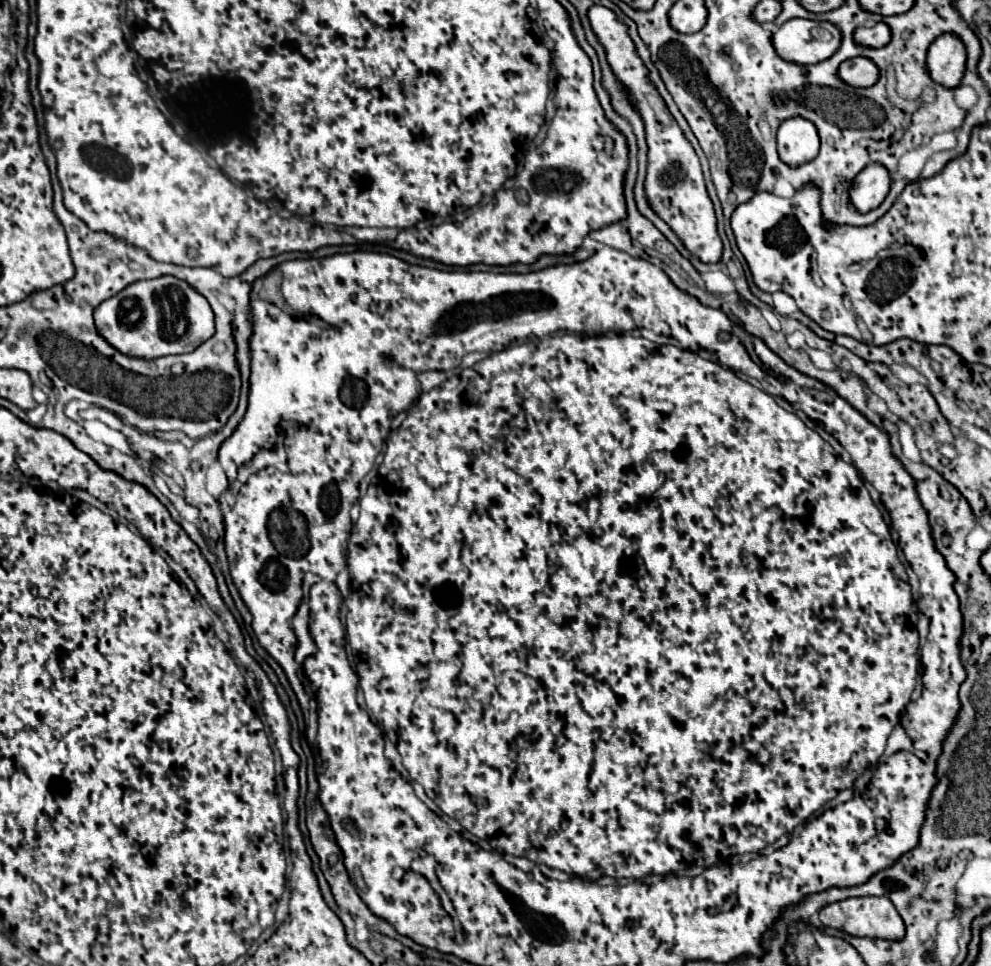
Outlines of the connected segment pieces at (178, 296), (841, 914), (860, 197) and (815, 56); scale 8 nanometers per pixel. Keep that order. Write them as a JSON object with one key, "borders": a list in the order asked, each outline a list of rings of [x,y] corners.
{"borders":[[[[170,275],[156,277],[150,281],[136,281],[128,285],[126,289],[122,289],[114,297],[98,305],[98,309],[94,311],[94,321],[100,335],[112,347],[116,347],[120,353],[142,357],[142,359],[156,359],[172,353],[190,353],[214,335],[214,313],[208,299],[186,281],[180,281]]],[[[858,897],[858,899],[846,899],[840,903],[832,903],[820,911],[818,919],[824,927],[844,931],[852,937],[882,937],[886,941],[902,941],[906,933],[902,917],[898,915],[894,905],[886,897]]],[[[870,163],[866,169],[854,177],[850,187],[850,201],[860,211],[866,213],[870,209],[876,209],[888,195],[892,185],[890,173],[884,165]]],[[[790,19],[772,35],[776,53],[798,65],[812,65],[830,59],[842,43],[840,29],[830,21]]]]}

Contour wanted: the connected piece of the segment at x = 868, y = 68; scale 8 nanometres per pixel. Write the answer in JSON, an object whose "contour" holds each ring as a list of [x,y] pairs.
{"contour":[[[854,57],[850,61],[844,61],[838,69],[838,75],[852,87],[870,87],[880,77],[878,67],[868,57]]]}

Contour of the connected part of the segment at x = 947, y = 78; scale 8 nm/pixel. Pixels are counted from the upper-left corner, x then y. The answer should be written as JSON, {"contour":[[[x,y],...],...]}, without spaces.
{"contour":[[[944,33],[938,37],[928,49],[926,65],[936,83],[950,89],[958,87],[966,71],[966,49],[962,39],[956,33]]]}

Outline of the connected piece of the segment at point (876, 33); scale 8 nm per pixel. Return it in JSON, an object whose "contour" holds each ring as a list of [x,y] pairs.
{"contour":[[[880,21],[878,25],[870,27],[870,29],[856,29],[854,33],[854,41],[860,43],[860,45],[866,45],[866,47],[884,47],[890,43],[890,27]]]}

